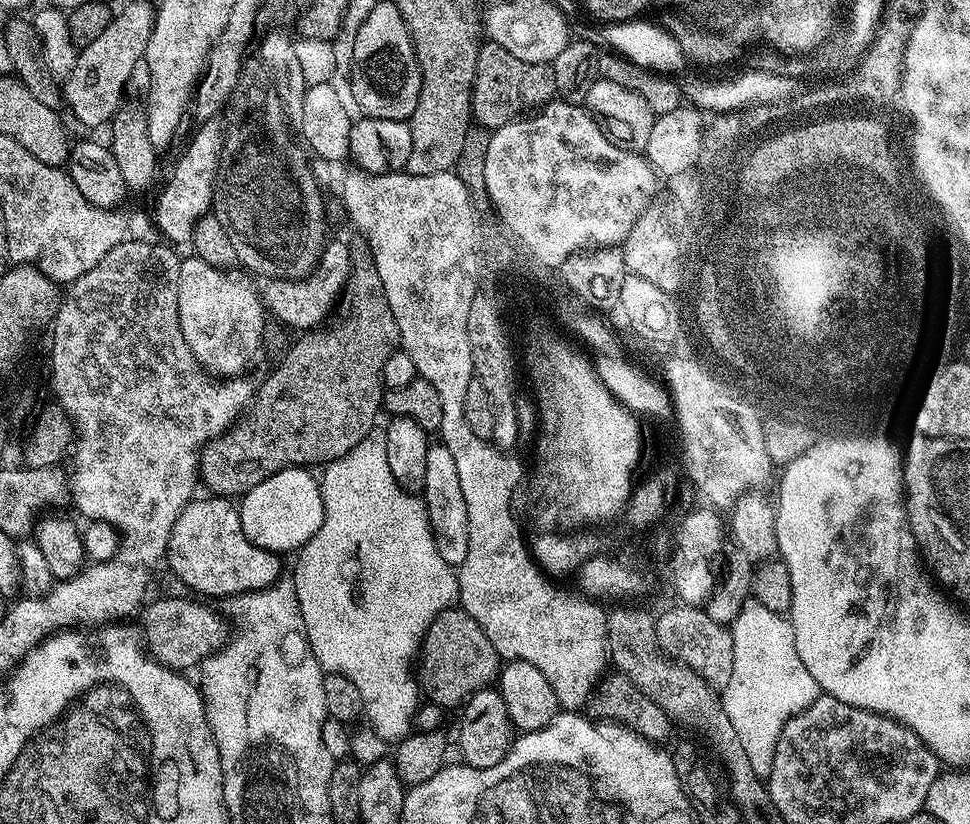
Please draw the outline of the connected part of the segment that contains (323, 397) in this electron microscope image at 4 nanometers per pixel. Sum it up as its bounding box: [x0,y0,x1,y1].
[200,238,401,498]

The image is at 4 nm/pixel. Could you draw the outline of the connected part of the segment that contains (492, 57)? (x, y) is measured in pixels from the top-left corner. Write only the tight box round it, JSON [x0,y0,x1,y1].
[472,42,557,130]

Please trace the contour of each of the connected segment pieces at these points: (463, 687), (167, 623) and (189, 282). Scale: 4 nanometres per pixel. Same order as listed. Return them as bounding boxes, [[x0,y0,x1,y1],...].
[[414,606,502,710],[143,596,230,670],[178,254,266,378]]

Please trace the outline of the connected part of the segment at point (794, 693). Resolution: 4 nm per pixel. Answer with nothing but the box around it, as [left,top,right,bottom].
[721,598,820,779]

